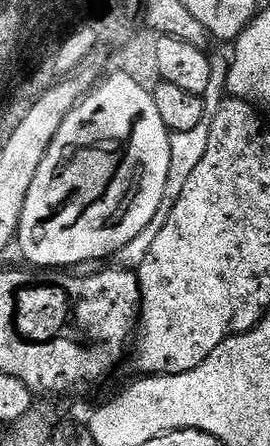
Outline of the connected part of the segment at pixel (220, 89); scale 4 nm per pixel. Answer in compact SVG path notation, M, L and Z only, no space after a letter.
M214 43L208 49L209 63L211 64L210 80L208 80L206 91L203 93L202 98L204 100L204 116L205 120L200 121L196 128L191 128L191 132L172 133L170 135L171 140L171 161L170 171L167 174L166 187L163 190L163 199L160 201L158 211L155 212L155 216L152 217L151 223L147 224L146 228L143 228L131 243L125 245L123 249L118 250L115 255L116 262L122 269L129 269L137 271L141 268L143 260L147 258L147 254L151 250L152 241L159 236L162 232L164 225L170 218L171 208L174 207L179 196L182 195L183 188L186 187L187 180L190 179L191 172L199 164L203 158L205 151L207 150L207 142L210 139L210 124L211 119L218 112L222 103L227 96L228 81L230 64L234 56L234 43Z

